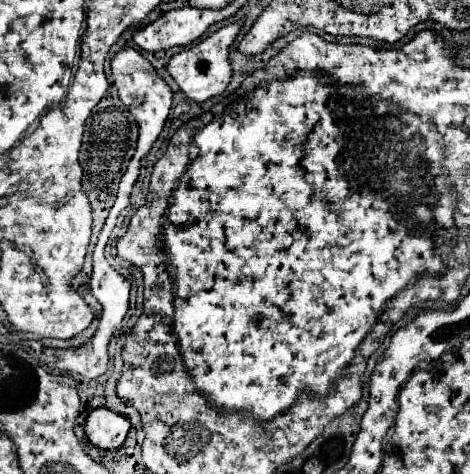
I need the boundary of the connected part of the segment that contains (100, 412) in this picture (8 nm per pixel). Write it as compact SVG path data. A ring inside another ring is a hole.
M95 408L85 422L85 434L89 442L103 450L115 450L127 438L131 422L109 408Z

